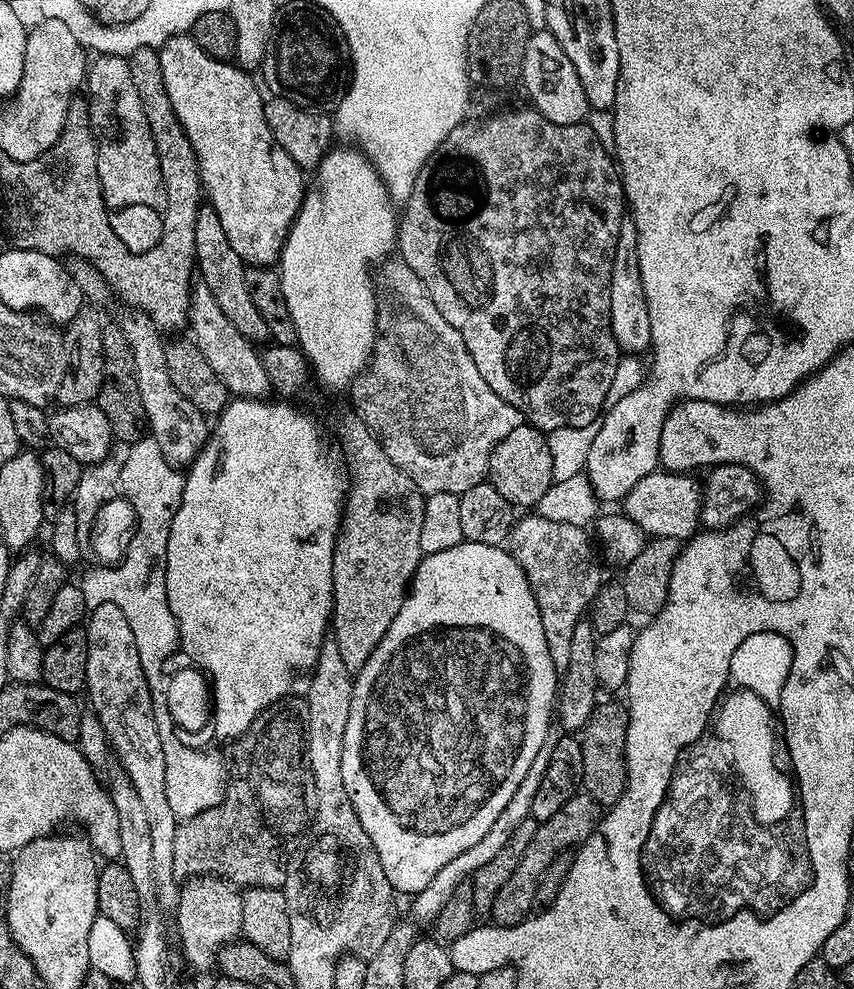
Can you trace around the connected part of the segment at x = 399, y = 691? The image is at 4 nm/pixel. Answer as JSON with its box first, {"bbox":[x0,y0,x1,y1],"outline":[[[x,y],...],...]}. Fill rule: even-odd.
{"bbox":[342,542,558,894],"outline":[[[462,542],[446,550],[427,553],[416,567],[410,591],[402,606],[390,622],[390,630],[378,642],[374,654],[366,658],[366,666],[355,673],[350,698],[350,714],[342,741],[342,779],[350,796],[358,820],[377,848],[382,870],[397,893],[415,894],[430,886],[430,878],[446,866],[462,850],[470,850],[474,842],[486,838],[486,834],[498,816],[514,798],[518,782],[526,778],[534,758],[545,751],[544,739],[548,736],[548,723],[554,720],[554,705],[558,691],[558,673],[546,646],[546,634],[542,634],[542,618],[538,614],[538,602],[530,590],[526,574],[518,566],[511,551],[495,544],[470,544]]]}

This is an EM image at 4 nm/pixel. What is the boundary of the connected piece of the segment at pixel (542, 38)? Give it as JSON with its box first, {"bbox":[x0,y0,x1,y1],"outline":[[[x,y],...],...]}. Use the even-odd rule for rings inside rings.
{"bbox":[522,30,590,124],"outline":[[[547,30],[533,31],[528,39],[524,55],[522,85],[528,91],[531,107],[540,112],[547,120],[555,124],[582,124],[589,119],[590,109],[586,90],[582,90],[582,82],[578,82],[578,70],[574,70],[574,62],[566,58],[558,38]]]}

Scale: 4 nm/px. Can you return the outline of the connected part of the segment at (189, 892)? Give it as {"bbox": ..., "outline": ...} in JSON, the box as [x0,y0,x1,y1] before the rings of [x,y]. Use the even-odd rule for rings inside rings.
{"bbox":[174,875,242,968],"outline":[[[199,875],[181,887],[180,901],[174,910],[180,940],[196,968],[213,968],[223,948],[227,948],[241,935],[242,892],[218,875]]]}

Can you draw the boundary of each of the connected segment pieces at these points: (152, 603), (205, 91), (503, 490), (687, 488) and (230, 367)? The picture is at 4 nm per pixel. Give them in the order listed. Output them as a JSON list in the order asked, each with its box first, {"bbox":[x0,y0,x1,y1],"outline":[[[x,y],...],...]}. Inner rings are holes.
[{"bbox":[79,435,185,666],"outline":[[[145,435],[144,439],[131,445],[127,449],[128,457],[120,464],[120,490],[125,500],[136,511],[136,532],[132,535],[132,541],[125,552],[123,560],[111,566],[92,566],[85,574],[84,580],[79,581],[82,594],[86,598],[89,609],[97,608],[100,604],[117,604],[126,614],[130,622],[130,628],[134,630],[134,642],[138,646],[138,654],[142,666],[162,666],[168,664],[171,654],[180,644],[180,628],[176,625],[176,618],[168,605],[166,596],[166,546],[168,535],[174,514],[180,505],[182,490],[184,489],[185,473],[175,468],[154,442],[152,435]]]},{"bbox":[159,34,305,266],"outline":[[[190,34],[175,36],[159,49],[162,62],[162,79],[166,82],[166,94],[170,94],[170,102],[174,105],[174,114],[178,114],[178,122],[186,130],[186,138],[190,138],[190,146],[194,146],[198,166],[200,167],[200,183],[206,193],[207,203],[222,218],[222,230],[226,230],[226,238],[230,238],[230,246],[238,250],[238,254],[248,266],[272,266],[280,259],[280,252],[288,237],[288,231],[296,221],[296,215],[304,204],[305,173],[278,146],[274,134],[270,134],[270,126],[264,117],[265,97],[260,96],[253,77],[243,68],[226,60],[216,60]]]},{"bbox":[487,422,555,510],"outline":[[[522,422],[490,454],[488,463],[487,479],[502,494],[502,498],[509,500],[513,506],[524,507],[528,510],[531,506],[539,505],[540,499],[550,490],[550,486],[555,481],[553,459],[550,454],[548,437],[540,429],[532,427],[527,422]]]},{"bbox":[622,470,702,542],"outline":[[[657,470],[646,474],[646,478],[639,480],[622,501],[623,515],[627,516],[641,529],[644,534],[655,538],[665,536],[681,542],[687,542],[697,535],[701,527],[702,517],[702,484],[695,480],[695,475]]]},{"bbox":[187,282,272,399],"outline":[[[203,282],[197,283],[193,287],[187,321],[189,330],[190,328],[192,330],[193,342],[206,356],[214,374],[222,380],[233,397],[259,399],[269,393],[267,390],[271,389],[272,383],[262,367],[257,347],[253,341],[246,339],[231,325],[229,318],[219,309],[213,292]]]}]

